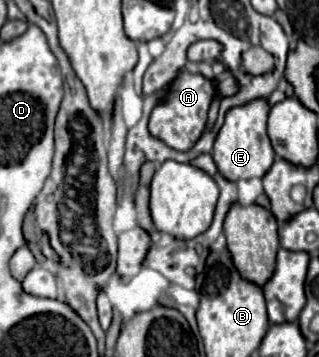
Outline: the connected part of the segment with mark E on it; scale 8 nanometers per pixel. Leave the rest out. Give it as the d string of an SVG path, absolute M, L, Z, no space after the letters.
M253 100L251 104L245 104L227 112L225 124L221 126L213 146L213 160L225 180L237 182L237 180L263 178L273 166L275 152L271 148L267 128L265 128L267 114L269 114L267 100Z

